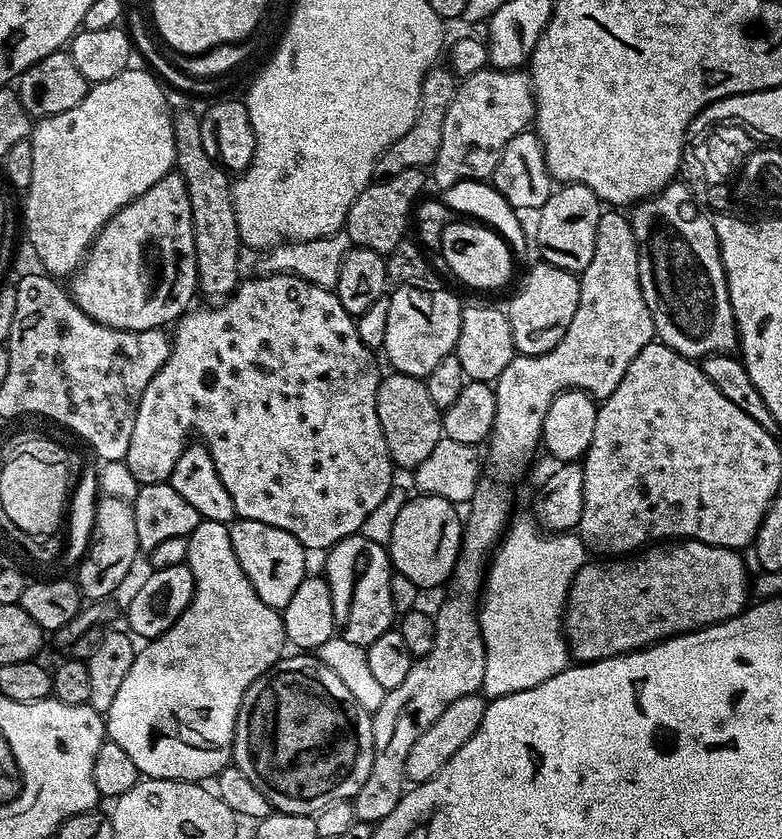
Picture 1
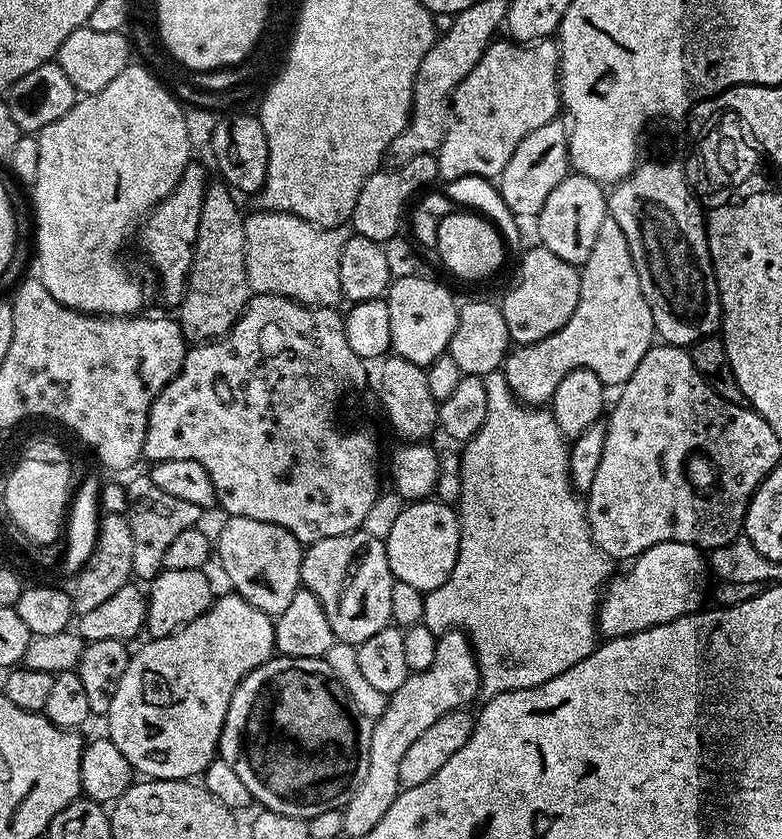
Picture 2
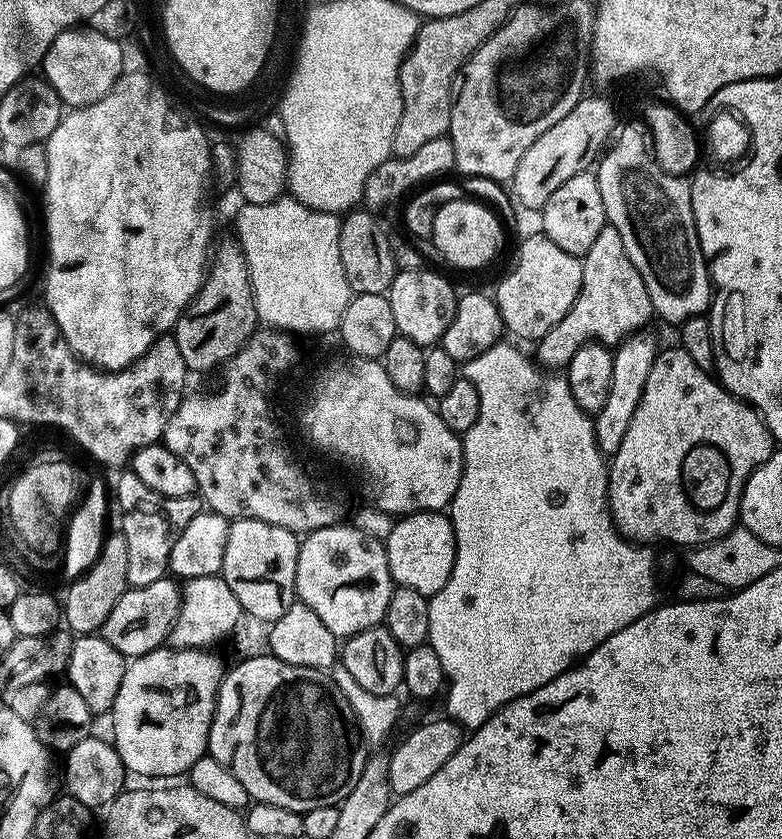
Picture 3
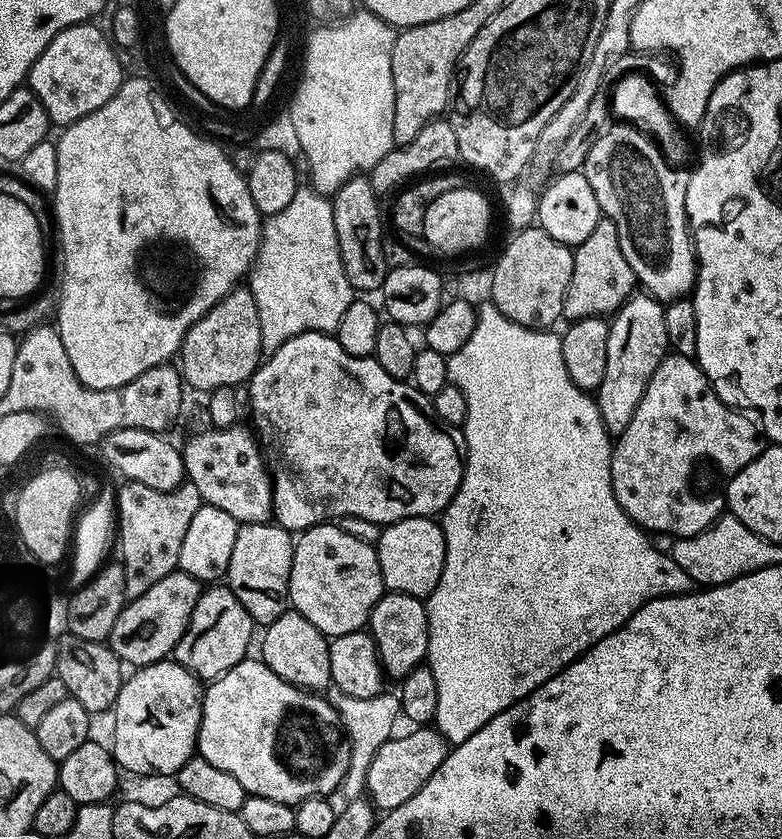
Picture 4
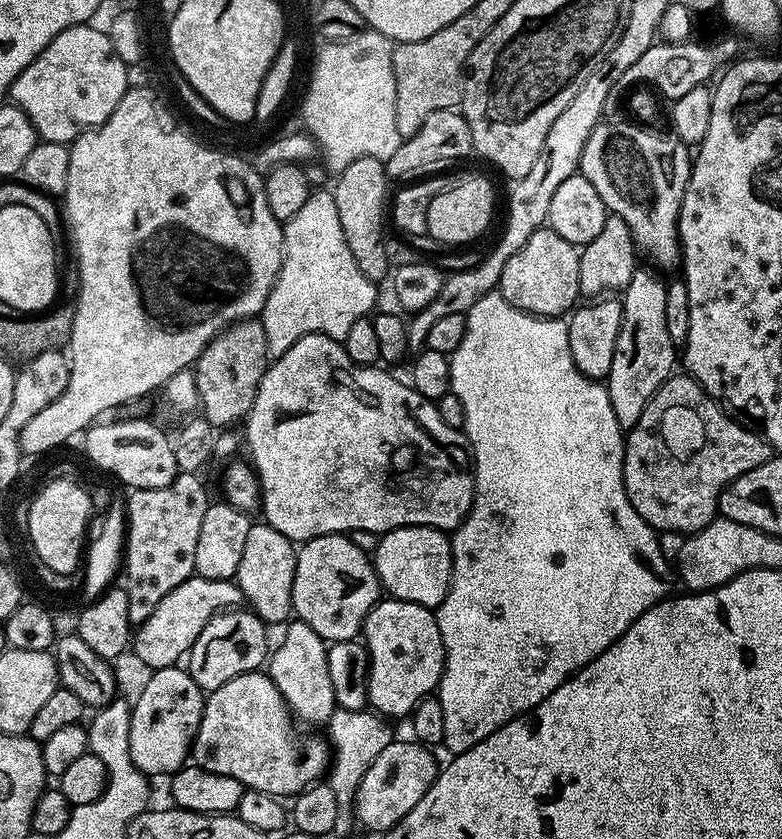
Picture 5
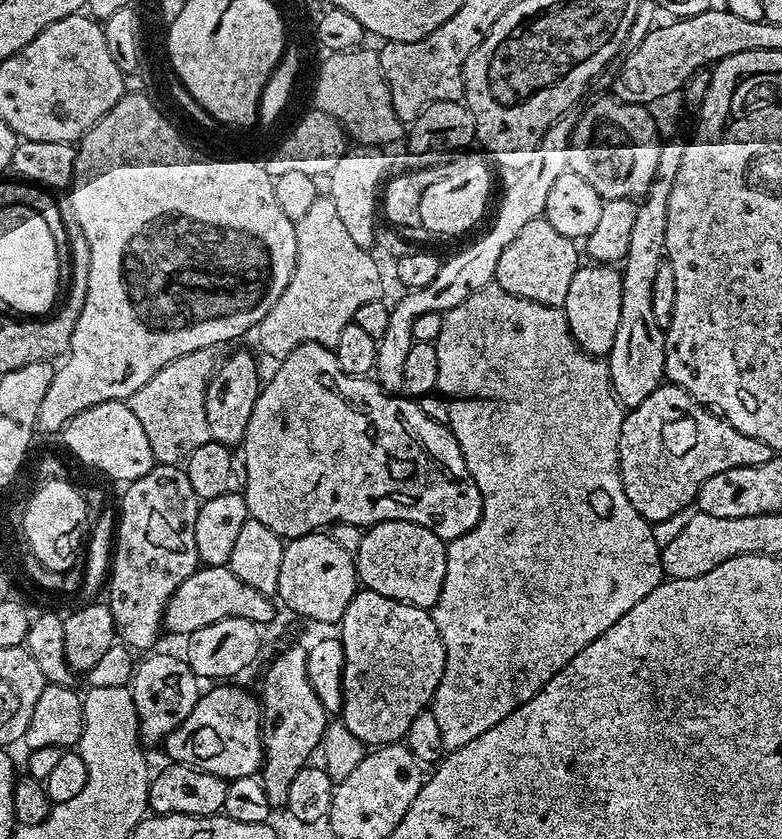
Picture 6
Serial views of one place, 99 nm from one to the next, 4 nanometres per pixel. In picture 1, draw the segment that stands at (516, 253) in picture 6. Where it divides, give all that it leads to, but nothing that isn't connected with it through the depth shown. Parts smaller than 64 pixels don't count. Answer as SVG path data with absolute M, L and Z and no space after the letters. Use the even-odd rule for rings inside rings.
M536 262L529 270L520 293L506 304L517 353L521 356L541 356L554 350L554 346L562 342L566 330L570 330L574 310L578 310L581 291L580 277L577 273L567 272L553 264Z

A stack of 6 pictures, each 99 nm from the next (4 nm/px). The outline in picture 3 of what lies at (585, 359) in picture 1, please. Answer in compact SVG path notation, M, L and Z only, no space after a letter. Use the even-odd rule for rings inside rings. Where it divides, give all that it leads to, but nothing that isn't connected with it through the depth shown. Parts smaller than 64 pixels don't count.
M611 226L602 229L588 247L588 251L583 253L580 270L580 292L577 293L576 300L562 318L562 322L558 322L558 326L554 326L554 330L546 333L535 345L535 359L545 369L563 369L570 362L572 355L589 342L601 346L619 345L621 340L627 340L629 336L639 333L643 329L640 327L648 319L653 319L650 294L646 294L642 274L634 270L634 262L630 262L618 230Z

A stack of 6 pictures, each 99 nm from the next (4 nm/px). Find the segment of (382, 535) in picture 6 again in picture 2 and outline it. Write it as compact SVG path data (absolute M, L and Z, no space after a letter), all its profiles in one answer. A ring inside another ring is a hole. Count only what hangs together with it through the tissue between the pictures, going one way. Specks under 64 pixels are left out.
M425 498L405 503L384 540L388 565L395 579L407 582L419 592L432 592L450 578L460 549L460 517L451 503Z

